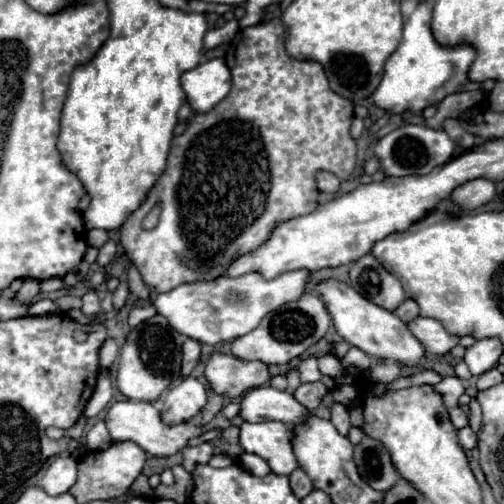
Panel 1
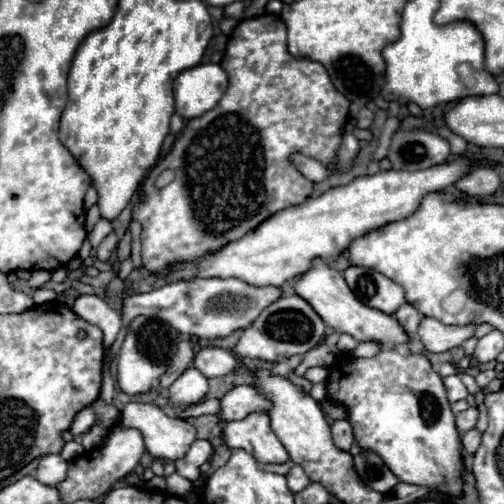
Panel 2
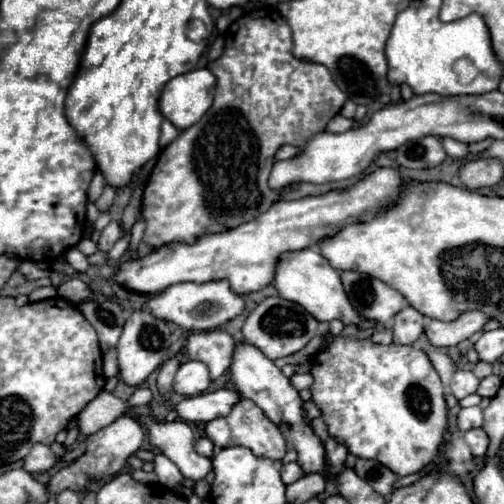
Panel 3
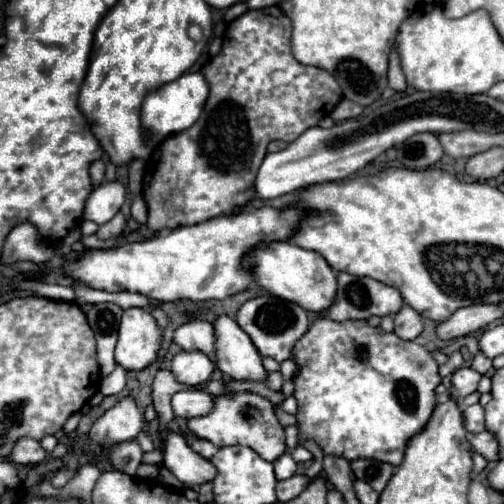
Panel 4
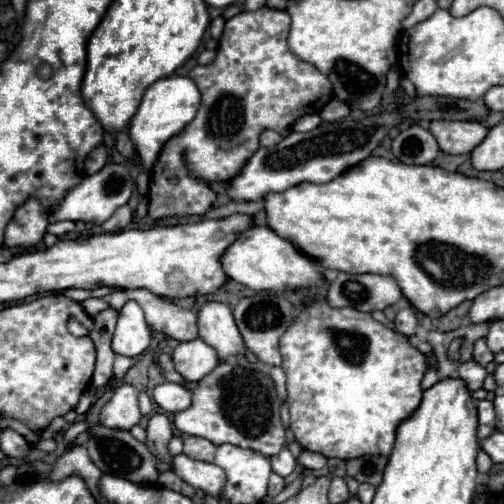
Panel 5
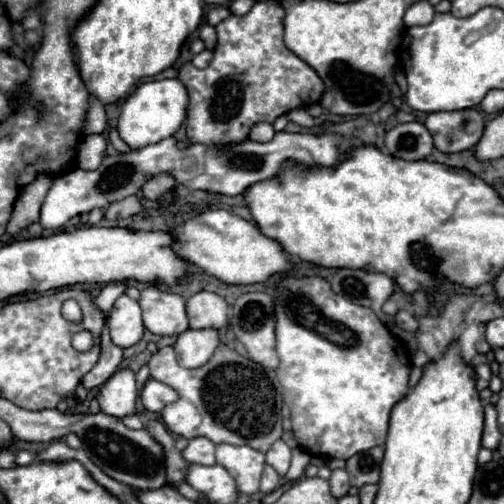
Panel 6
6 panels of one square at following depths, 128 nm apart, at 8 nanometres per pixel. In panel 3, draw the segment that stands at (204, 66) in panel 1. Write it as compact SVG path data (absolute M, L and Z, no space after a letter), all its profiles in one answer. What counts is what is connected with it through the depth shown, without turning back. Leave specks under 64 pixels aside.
M208 68L172 78L160 96L160 112L180 130L196 124L212 106L216 76Z

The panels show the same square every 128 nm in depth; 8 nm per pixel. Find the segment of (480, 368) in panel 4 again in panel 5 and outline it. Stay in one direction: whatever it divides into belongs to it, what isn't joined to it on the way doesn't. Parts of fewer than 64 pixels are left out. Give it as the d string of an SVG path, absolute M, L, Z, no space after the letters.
M484 338L474 344L474 360L476 360L480 366L486 366L486 364L490 364L490 362L494 360L494 354L488 352L488 346L486 346Z

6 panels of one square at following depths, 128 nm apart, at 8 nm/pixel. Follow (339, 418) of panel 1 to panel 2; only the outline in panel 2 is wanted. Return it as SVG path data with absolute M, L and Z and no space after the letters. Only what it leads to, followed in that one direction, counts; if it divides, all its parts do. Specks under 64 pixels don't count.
M336 420L334 422L334 428L332 428L332 438L334 438L334 444L342 450L350 450L352 442L354 442L354 432L352 432L352 426L348 420Z

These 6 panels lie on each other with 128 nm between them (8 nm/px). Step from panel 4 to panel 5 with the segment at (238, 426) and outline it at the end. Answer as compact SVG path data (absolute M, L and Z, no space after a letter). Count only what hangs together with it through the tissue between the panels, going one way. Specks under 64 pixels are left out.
M234 360L220 362L208 376L204 376L204 380L198 382L198 388L192 394L192 406L178 412L174 418L180 432L206 438L216 446L234 444L250 448L268 458L284 448L286 430L280 422L280 398L268 374L246 370Z

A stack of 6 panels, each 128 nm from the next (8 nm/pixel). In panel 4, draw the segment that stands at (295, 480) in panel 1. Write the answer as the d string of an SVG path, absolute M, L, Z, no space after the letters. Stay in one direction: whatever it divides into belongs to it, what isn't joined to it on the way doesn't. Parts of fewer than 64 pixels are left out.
M286 452L284 456L280 456L278 460L274 460L274 470L276 470L276 478L278 480L288 480L294 476L296 472L296 462L292 460L292 456Z

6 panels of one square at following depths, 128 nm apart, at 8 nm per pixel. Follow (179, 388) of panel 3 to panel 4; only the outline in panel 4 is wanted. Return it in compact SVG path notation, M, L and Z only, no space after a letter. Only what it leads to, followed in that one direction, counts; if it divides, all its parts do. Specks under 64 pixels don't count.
M180 352L172 360L172 374L178 382L186 386L202 386L210 380L214 372L212 360L202 352Z

